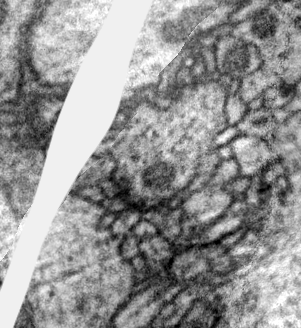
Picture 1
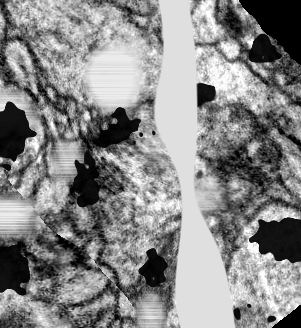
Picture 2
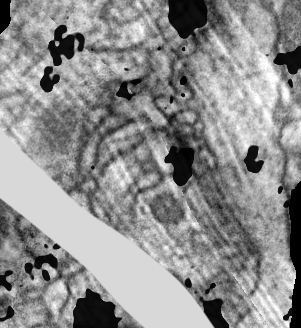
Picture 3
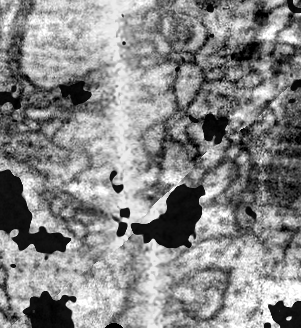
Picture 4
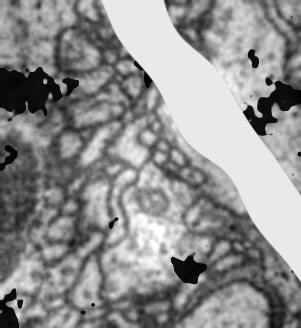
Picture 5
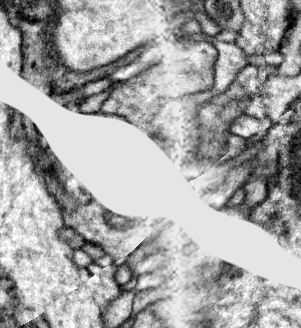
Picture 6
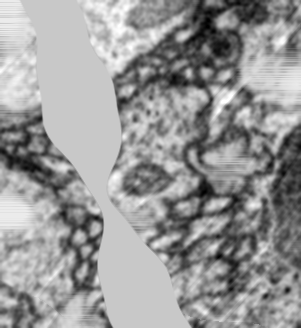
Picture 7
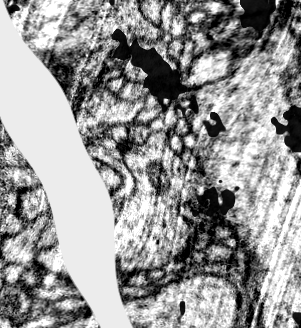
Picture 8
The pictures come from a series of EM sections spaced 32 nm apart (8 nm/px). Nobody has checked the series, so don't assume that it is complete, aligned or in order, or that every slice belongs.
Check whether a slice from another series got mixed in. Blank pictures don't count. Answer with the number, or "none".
none

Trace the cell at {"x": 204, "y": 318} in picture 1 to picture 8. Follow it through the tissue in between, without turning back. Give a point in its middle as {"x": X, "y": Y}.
{"x": 150, "y": 4}

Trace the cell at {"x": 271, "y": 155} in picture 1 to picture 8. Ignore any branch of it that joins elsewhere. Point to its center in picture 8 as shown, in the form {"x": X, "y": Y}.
{"x": 24, "y": 177}

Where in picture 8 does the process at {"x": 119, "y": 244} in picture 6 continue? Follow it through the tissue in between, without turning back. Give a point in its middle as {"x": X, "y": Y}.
{"x": 151, "y": 226}

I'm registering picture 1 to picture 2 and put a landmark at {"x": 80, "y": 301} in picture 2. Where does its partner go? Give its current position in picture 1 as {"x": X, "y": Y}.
{"x": 260, "y": 142}

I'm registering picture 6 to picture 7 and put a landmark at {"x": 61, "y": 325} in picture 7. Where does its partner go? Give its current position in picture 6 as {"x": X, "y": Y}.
{"x": 75, "y": 308}

